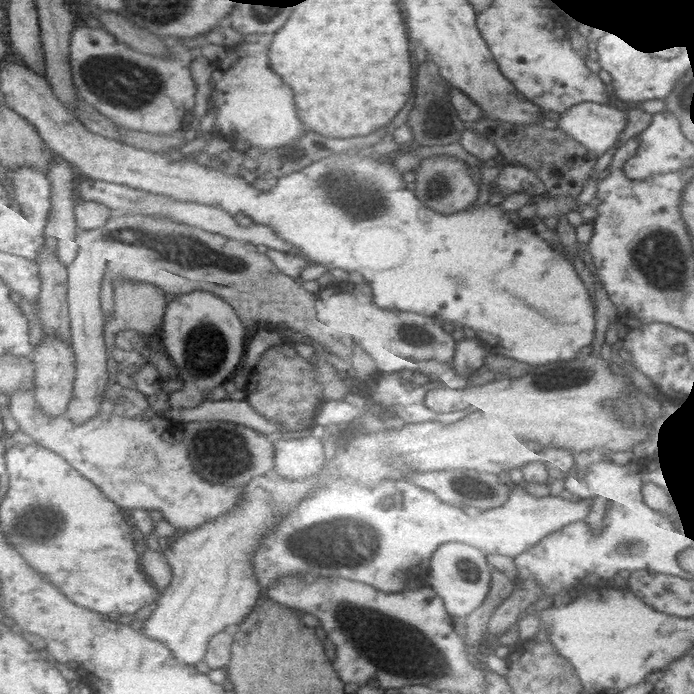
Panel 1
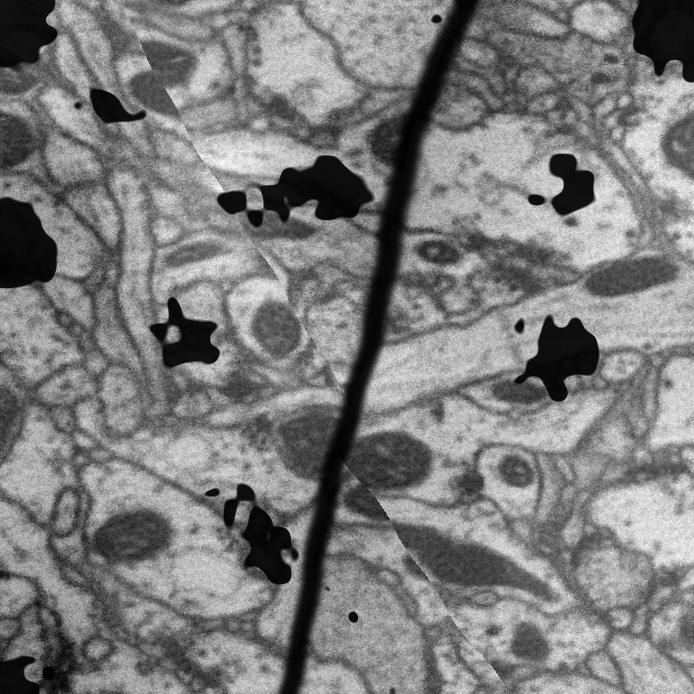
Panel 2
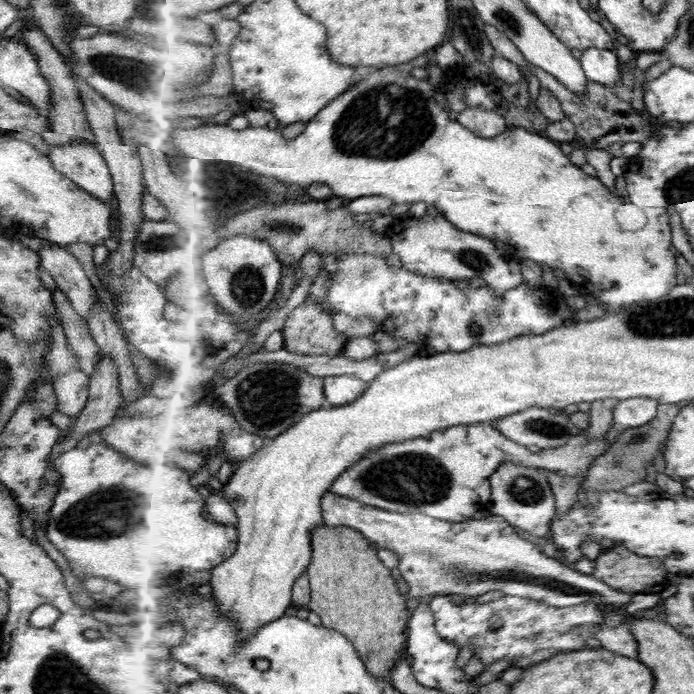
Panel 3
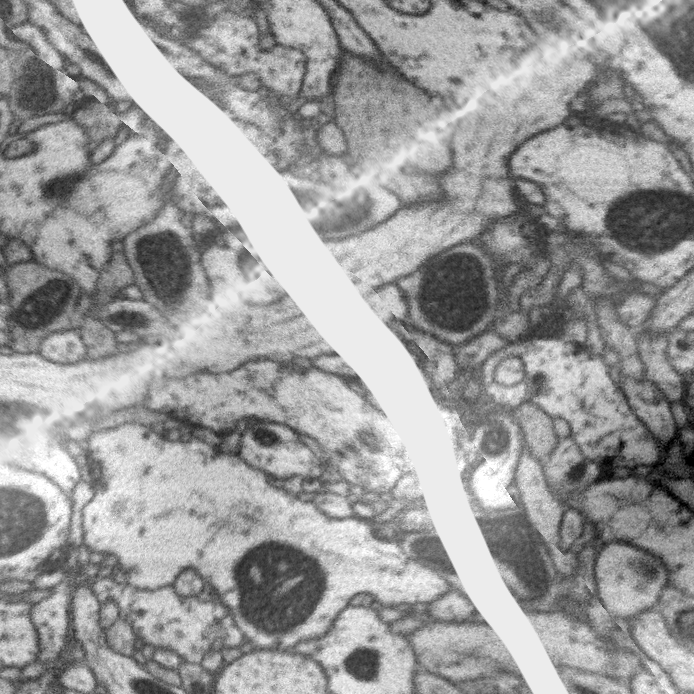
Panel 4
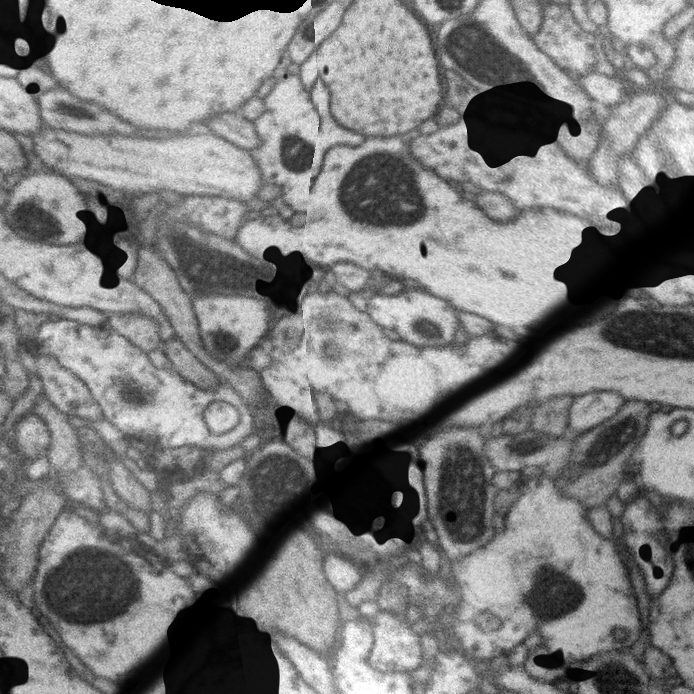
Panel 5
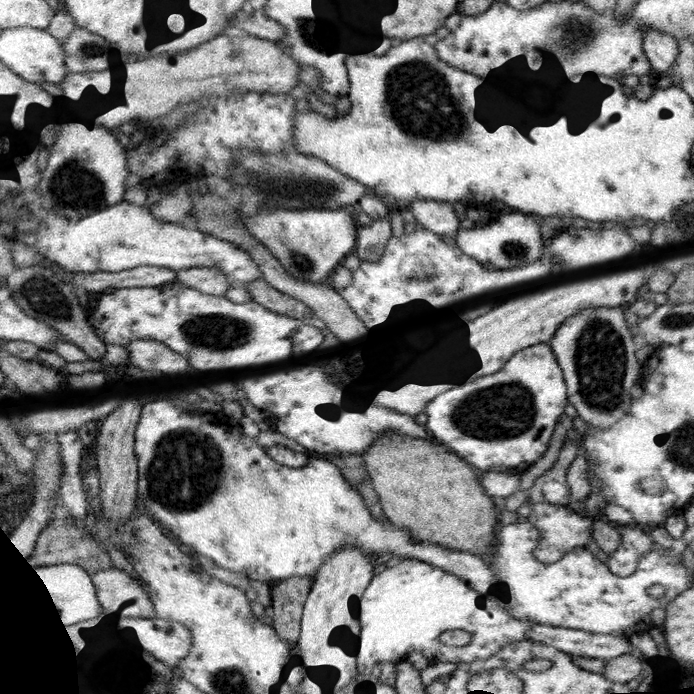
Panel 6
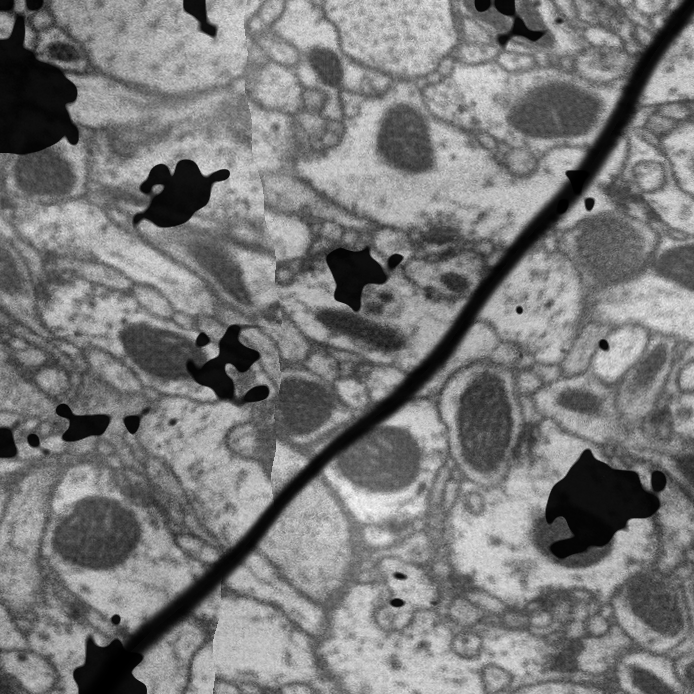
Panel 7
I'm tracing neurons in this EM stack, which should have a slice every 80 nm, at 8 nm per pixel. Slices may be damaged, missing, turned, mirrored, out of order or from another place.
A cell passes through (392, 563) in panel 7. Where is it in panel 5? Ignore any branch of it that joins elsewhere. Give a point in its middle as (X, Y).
(397, 647)

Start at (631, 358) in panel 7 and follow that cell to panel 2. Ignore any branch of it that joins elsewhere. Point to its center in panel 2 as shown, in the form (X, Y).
(618, 366)

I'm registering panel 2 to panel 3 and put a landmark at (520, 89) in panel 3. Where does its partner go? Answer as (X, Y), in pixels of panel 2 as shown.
(496, 64)

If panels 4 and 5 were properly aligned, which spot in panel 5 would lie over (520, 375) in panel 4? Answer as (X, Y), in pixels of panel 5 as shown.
(208, 411)

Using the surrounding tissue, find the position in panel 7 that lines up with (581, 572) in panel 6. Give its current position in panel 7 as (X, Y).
(423, 642)

